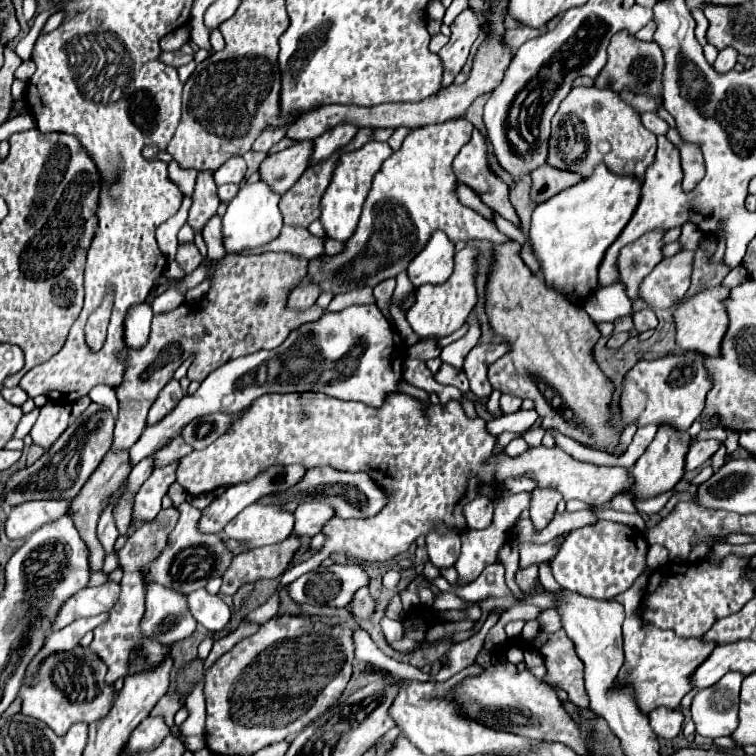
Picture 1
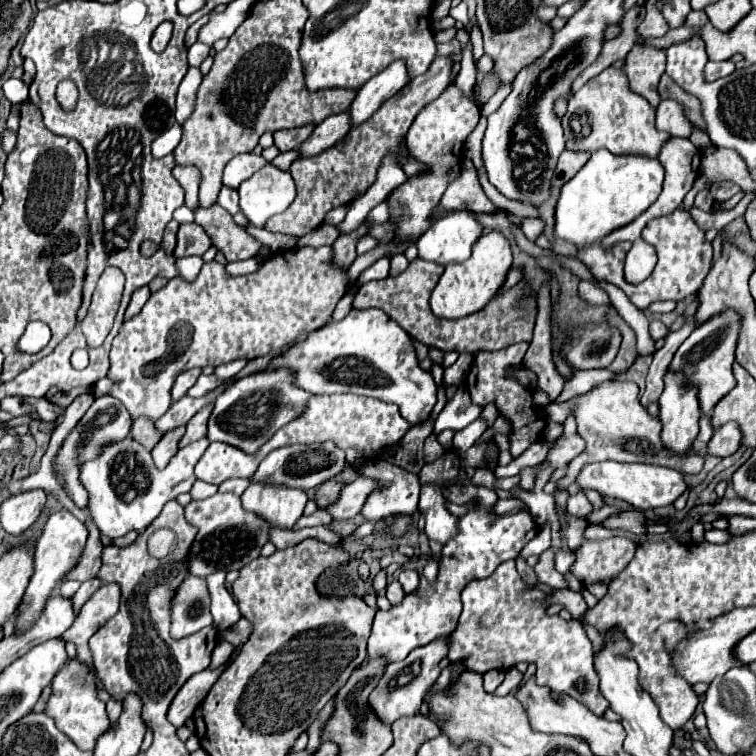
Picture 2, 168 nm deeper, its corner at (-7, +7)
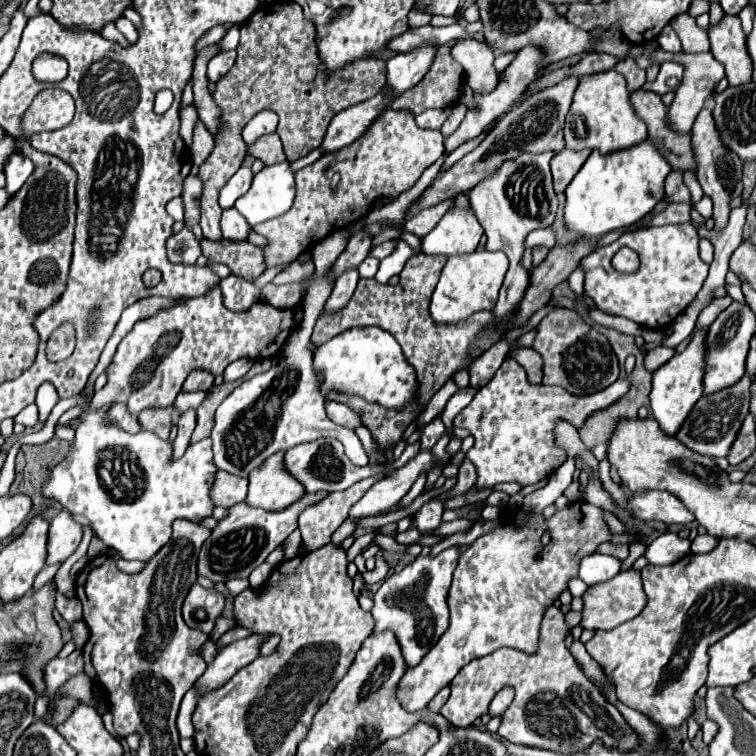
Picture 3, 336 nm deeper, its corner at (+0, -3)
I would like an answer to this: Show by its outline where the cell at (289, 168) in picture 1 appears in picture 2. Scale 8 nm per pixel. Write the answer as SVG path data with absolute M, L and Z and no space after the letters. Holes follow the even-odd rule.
M350 112L332 114L314 128L314 132L308 136L306 142L302 142L298 152L302 156L316 156L318 152L342 142L346 138L346 134L350 132L350 128L352 128Z

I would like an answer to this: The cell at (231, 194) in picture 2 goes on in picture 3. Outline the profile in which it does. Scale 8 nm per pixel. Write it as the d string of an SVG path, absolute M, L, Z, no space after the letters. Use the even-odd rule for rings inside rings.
M227 208L223 210L223 216L221 216L221 232L225 238L229 240L245 240L247 234L249 234L249 226L247 226L247 220L235 210L235 208Z

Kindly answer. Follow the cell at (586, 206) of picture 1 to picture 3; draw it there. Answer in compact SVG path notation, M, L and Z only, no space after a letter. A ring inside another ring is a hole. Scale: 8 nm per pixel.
M649 140L607 156L591 152L587 162L581 166L581 170L565 190L565 210L563 210L565 228L579 238L599 238L611 230L621 230L625 226L635 224L647 212L651 212L653 206L663 198L663 182L669 170L671 170L669 162L655 150L655 146Z

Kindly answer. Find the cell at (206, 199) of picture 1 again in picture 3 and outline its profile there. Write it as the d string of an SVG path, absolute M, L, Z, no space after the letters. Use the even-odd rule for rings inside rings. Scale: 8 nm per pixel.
M227 238L221 240L201 240L203 256L209 262L223 262L231 268L235 276L243 276L245 280L257 278L265 270L263 250L249 242L233 242Z

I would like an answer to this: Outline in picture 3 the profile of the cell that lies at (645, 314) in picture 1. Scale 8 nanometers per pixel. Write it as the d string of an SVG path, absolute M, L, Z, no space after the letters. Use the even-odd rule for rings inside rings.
M657 346L657 348L651 348L651 350L647 350L647 354L645 354L645 370L649 370L649 372L653 372L653 370L657 370L661 364L665 364L667 360L671 360L673 358L673 348L667 348L667 346Z

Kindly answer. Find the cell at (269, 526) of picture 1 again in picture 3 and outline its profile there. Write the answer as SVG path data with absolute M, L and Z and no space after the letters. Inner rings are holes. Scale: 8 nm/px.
M283 452L269 456L249 474L249 494L245 504L267 512L281 512L301 500L305 488L283 470Z

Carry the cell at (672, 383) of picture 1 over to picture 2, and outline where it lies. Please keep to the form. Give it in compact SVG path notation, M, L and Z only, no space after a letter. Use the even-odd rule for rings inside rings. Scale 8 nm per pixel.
M722 310L722 314L714 314L714 318L706 320L702 326L696 326L694 332L680 344L670 370L682 370L690 382L700 388L700 408L708 414L734 386L736 378L732 374L732 364L736 360L736 346L740 334L740 314L736 310Z

